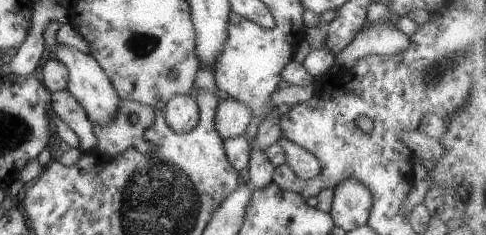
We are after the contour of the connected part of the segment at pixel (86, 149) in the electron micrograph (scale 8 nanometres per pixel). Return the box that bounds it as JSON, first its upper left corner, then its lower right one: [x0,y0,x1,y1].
[49,90,96,154]

